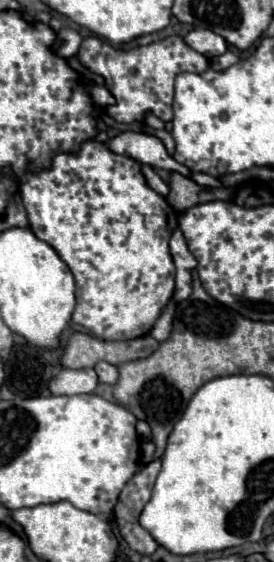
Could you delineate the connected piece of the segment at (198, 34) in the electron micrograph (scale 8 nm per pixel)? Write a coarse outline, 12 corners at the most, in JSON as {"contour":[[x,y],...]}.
{"contour":[[192,30],[184,42],[214,58],[228,50],[212,30]]}

